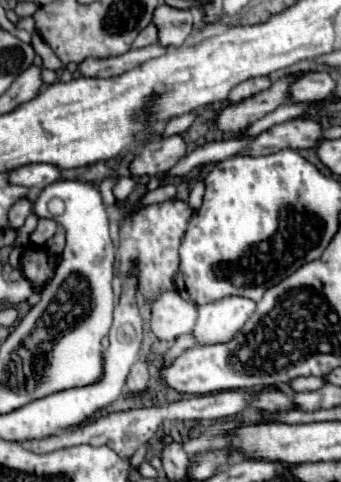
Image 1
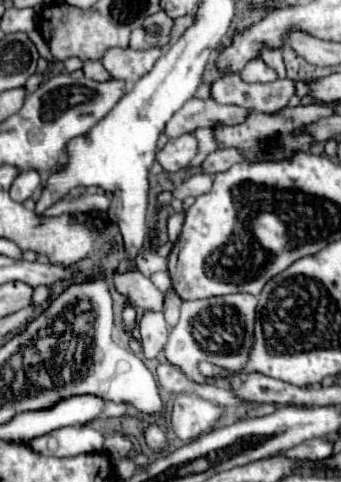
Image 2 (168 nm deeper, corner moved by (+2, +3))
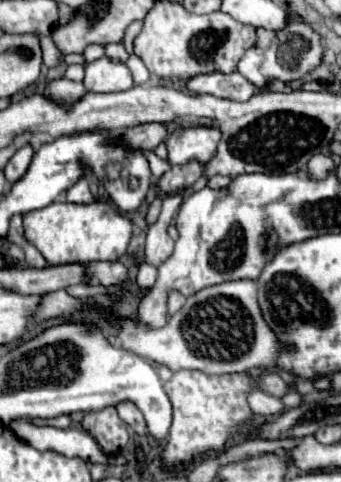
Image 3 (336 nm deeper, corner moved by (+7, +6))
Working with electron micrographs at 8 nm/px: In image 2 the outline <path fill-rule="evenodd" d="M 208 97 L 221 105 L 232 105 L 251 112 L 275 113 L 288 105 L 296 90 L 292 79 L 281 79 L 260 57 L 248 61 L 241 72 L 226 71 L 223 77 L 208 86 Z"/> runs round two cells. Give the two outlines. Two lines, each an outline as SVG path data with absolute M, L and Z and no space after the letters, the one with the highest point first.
M260 57L248 61L241 70L240 77L248 83L269 83L279 78L277 72Z
M226 71L223 77L217 79L214 83L208 86L208 97L221 105L232 105L245 109L250 109L251 112L275 113L278 109L288 105L289 100L295 95L296 90L292 79L280 77L276 81L269 83L248 83L240 77L240 72Z

